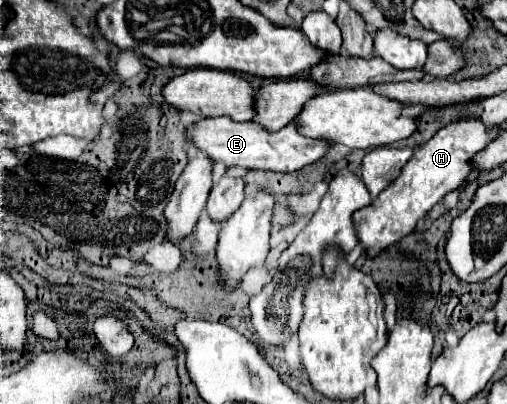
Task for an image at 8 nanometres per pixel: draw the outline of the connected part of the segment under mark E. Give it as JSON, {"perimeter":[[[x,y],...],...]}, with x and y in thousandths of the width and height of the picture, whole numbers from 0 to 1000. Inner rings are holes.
{"perimeter":[[[450,287],[406,292],[383,307],[379,356],[402,371],[422,401],[442,401],[446,411],[481,411],[493,421],[540,421],[540,426],[584,426],[623,396],[639,391],[651,356],[635,342],[604,342],[588,327],[584,302],[552,317],[548,327],[529,327],[509,302],[462,302]]]}

